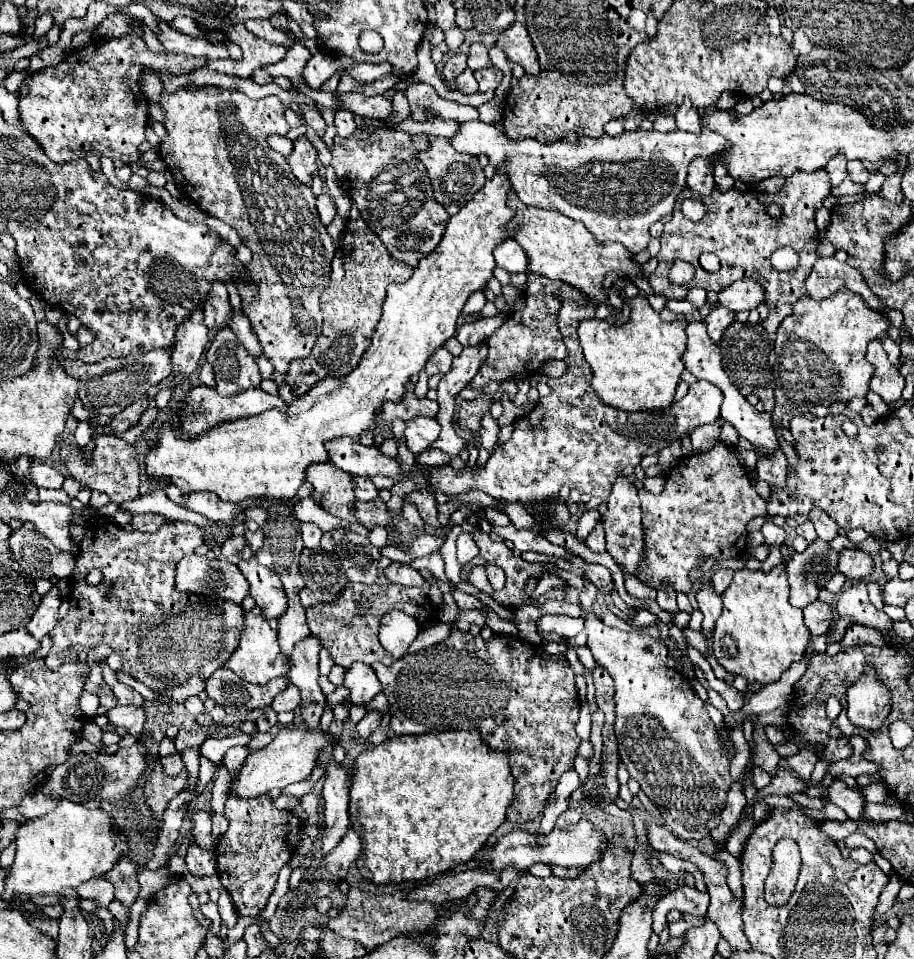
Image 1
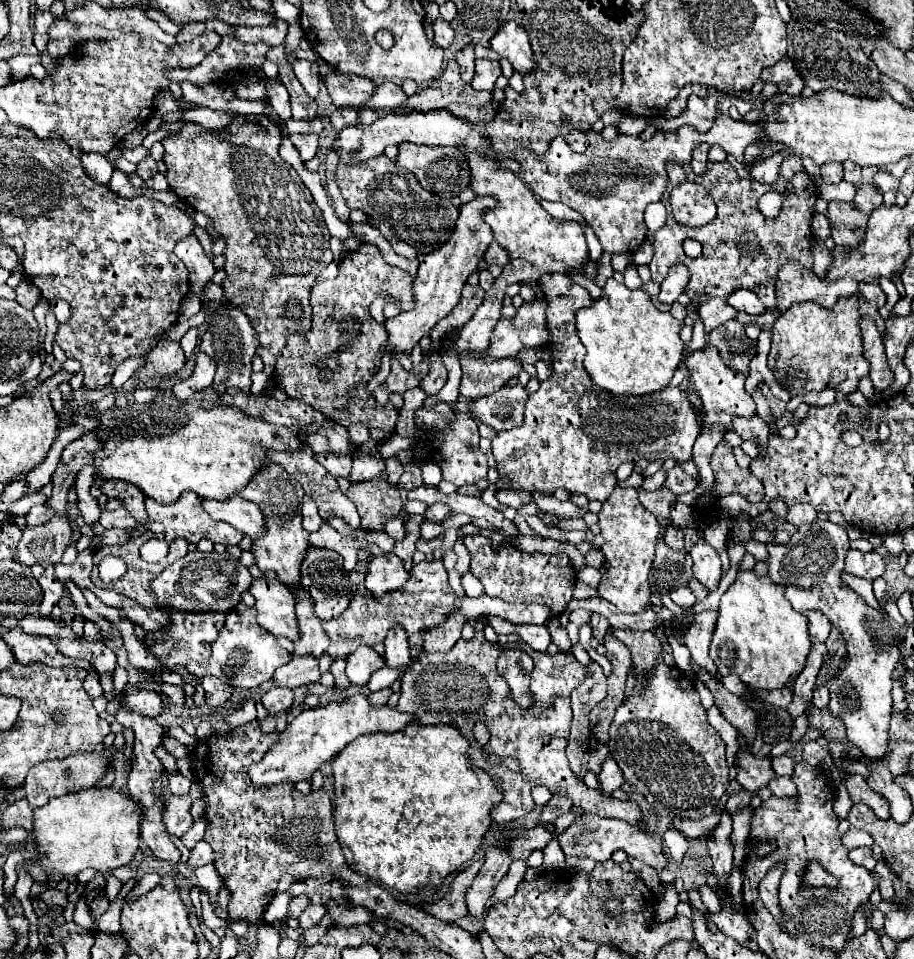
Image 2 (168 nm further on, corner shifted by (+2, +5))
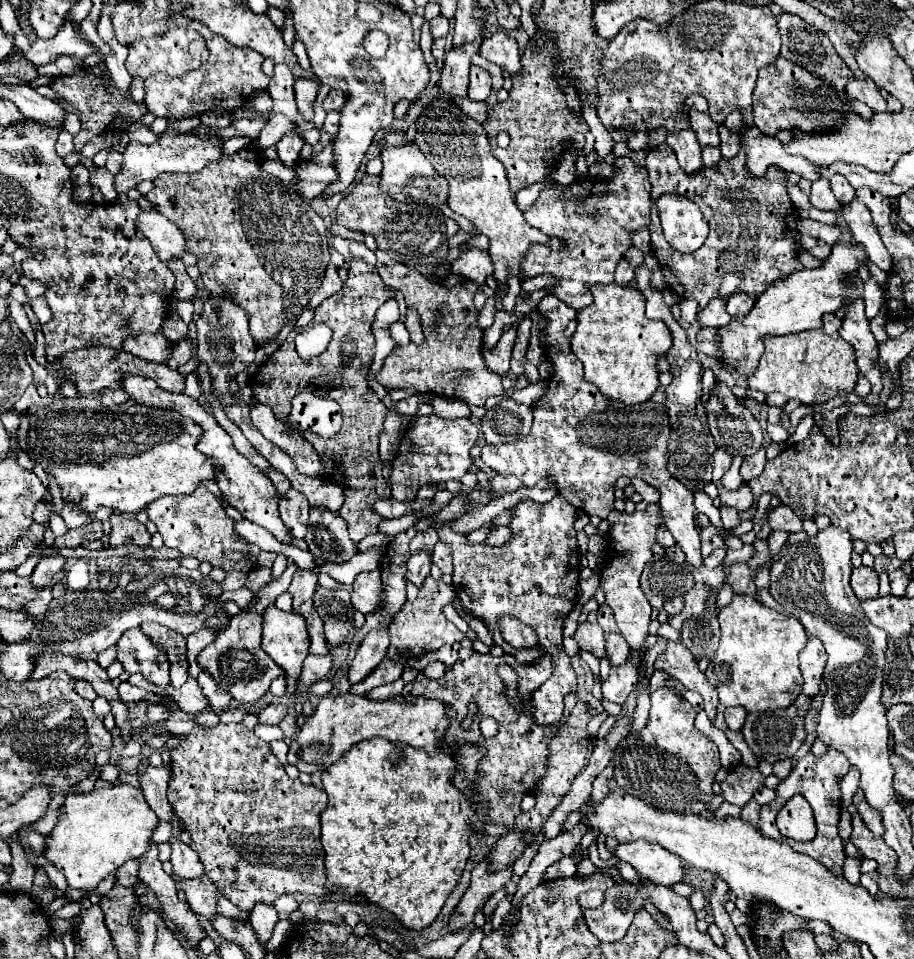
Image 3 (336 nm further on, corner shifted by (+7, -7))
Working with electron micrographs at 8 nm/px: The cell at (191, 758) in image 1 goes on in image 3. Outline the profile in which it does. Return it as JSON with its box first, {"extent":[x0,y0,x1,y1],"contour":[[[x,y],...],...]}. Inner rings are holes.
{"extent":[180,876,222,918],"contour":[[[206,876],[186,878],[186,880],[180,880],[180,886],[186,894],[190,908],[196,914],[200,914],[204,918],[212,918],[216,914],[216,898],[222,896],[222,892],[216,892],[216,886],[212,884],[210,878],[206,878]]]}

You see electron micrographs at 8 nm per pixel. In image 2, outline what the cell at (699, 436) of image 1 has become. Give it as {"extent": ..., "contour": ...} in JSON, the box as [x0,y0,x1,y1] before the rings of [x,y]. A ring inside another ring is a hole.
{"extent":[685,346,755,426],"contour":[[[705,346],[703,350],[685,356],[685,366],[691,374],[691,382],[695,382],[695,390],[699,394],[699,398],[703,400],[705,424],[721,422],[725,426],[731,426],[733,416],[751,418],[755,414],[755,402],[743,388],[743,384],[745,384],[743,374],[737,374],[733,368],[725,366],[725,362],[721,360],[717,348]]]}

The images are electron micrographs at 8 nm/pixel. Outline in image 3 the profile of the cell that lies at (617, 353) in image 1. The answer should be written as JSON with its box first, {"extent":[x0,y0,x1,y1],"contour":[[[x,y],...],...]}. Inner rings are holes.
{"extent":[572,284,672,404],"contour":[[[594,284],[590,288],[594,304],[578,312],[578,328],[572,336],[572,352],[584,364],[584,380],[594,384],[606,398],[622,400],[624,404],[642,404],[652,398],[658,390],[660,370],[658,360],[662,360],[672,346],[672,334],[662,320],[648,320],[644,314],[644,294],[628,286],[618,284]]]}

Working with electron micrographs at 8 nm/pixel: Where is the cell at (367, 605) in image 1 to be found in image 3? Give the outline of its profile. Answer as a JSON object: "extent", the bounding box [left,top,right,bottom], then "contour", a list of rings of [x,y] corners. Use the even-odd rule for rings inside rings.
{"extent":[386,576,464,658],"contour":[[[428,576],[424,584],[418,590],[418,598],[414,602],[406,602],[402,610],[394,616],[394,620],[388,626],[388,636],[390,636],[390,646],[386,656],[402,656],[402,658],[416,658],[426,652],[440,650],[444,644],[454,644],[464,638],[464,634],[444,616],[444,606],[452,602],[454,598],[454,588],[444,584],[442,580],[434,580]]]}

